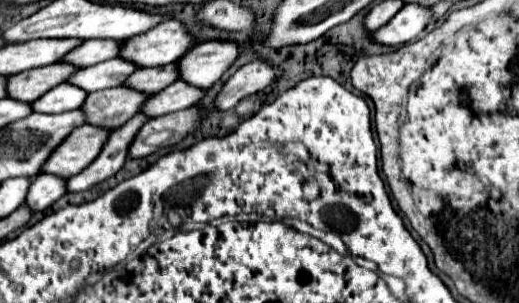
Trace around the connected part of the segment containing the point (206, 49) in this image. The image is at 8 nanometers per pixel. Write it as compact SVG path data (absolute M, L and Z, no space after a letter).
M214 39L194 45L180 59L180 79L196 87L212 87L240 57L242 45L226 39Z

